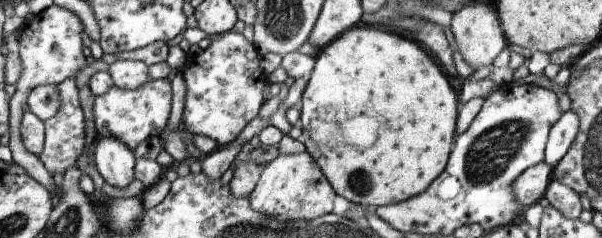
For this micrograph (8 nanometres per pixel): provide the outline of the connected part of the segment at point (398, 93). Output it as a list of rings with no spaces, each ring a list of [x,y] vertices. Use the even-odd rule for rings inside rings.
[[[360,26],[352,28],[322,49],[321,54],[315,60],[312,77],[301,100],[302,110],[299,121],[299,126],[303,131],[301,141],[306,146],[307,152],[318,162],[321,172],[332,186],[334,193],[348,201],[368,208],[404,203],[406,200],[422,195],[447,169],[446,160],[448,160],[448,156],[451,156],[450,150],[453,150],[454,138],[457,138],[456,116],[459,116],[458,108],[460,106],[446,74],[418,46],[418,42],[412,42],[412,40],[406,40],[406,38],[400,38],[396,34],[376,30],[376,28],[360,28]]]

